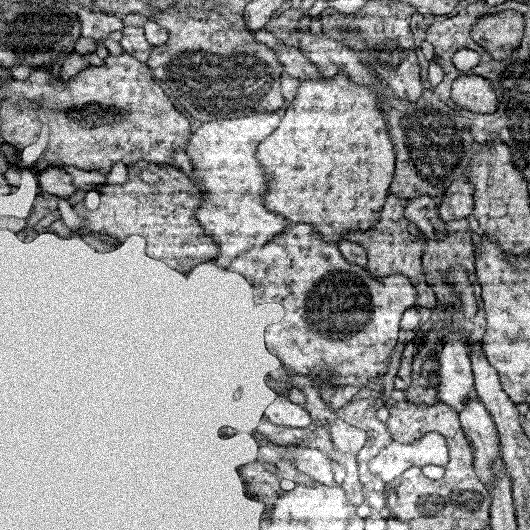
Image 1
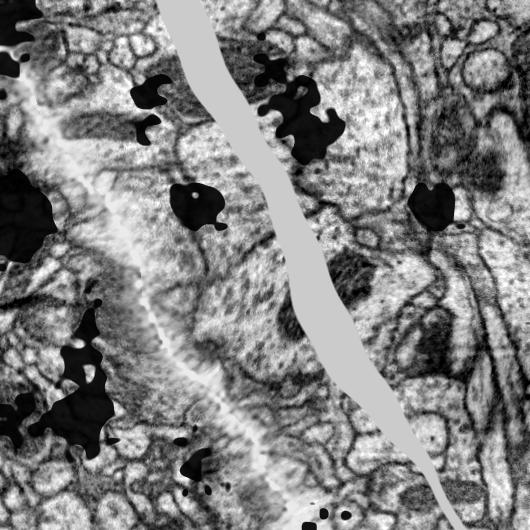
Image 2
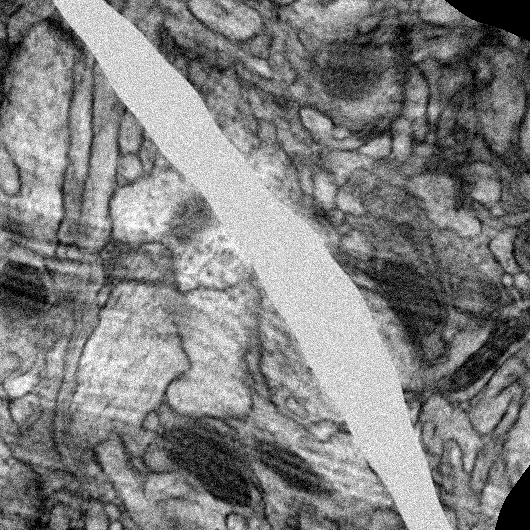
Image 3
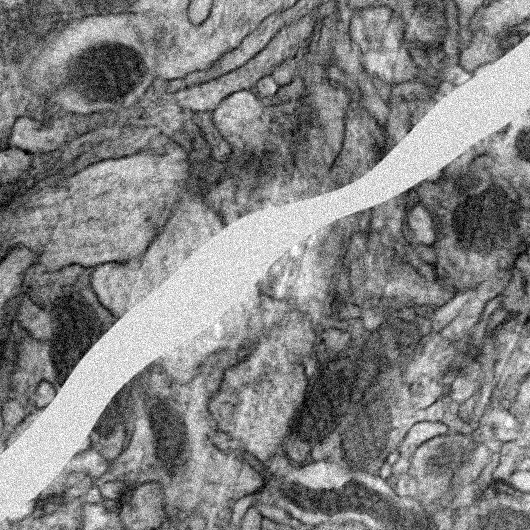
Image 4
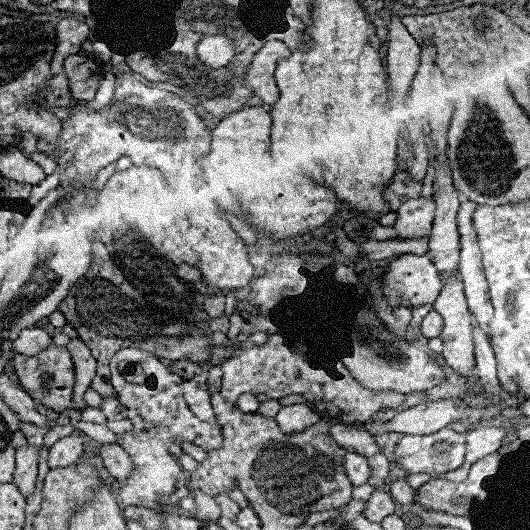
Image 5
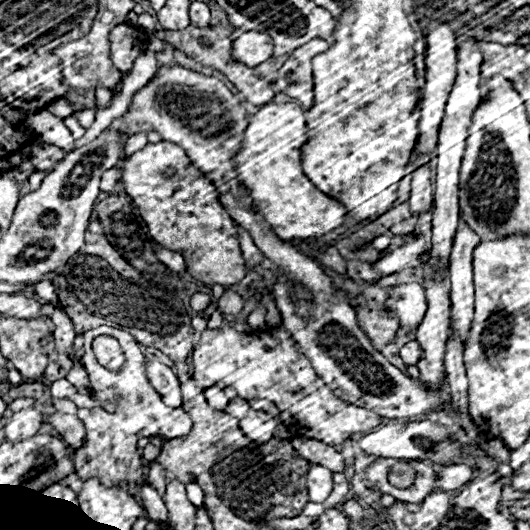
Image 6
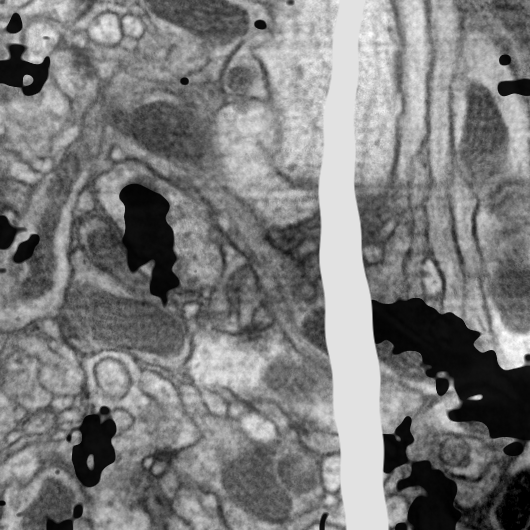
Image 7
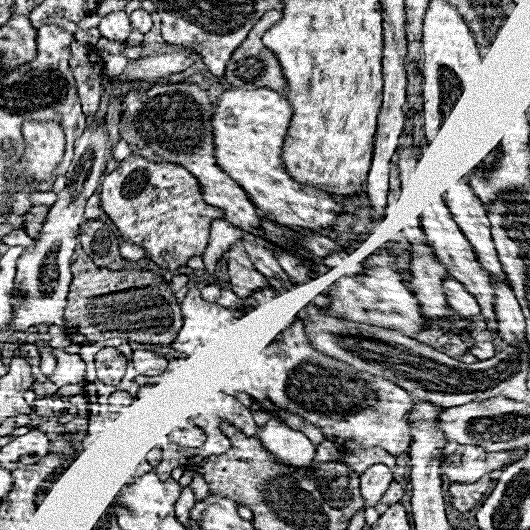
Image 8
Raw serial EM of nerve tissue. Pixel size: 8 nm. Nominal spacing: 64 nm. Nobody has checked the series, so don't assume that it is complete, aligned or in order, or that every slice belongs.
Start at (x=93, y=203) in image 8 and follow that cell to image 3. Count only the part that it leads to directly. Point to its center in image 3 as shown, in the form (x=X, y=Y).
(x=432, y=373)

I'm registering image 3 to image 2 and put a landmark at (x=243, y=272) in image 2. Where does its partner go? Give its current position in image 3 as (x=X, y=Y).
(x=234, y=281)

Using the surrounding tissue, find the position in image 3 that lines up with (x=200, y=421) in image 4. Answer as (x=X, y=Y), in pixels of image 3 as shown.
(x=287, y=430)

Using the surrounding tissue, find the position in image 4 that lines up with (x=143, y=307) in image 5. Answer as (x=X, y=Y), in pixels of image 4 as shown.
(x=357, y=399)

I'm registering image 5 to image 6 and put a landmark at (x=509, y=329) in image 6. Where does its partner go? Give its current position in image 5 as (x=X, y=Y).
(x=524, y=287)

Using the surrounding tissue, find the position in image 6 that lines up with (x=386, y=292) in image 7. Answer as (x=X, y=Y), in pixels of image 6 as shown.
(x=362, y=308)

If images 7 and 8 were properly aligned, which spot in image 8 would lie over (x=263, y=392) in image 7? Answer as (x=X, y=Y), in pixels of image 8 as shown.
(x=289, y=401)

